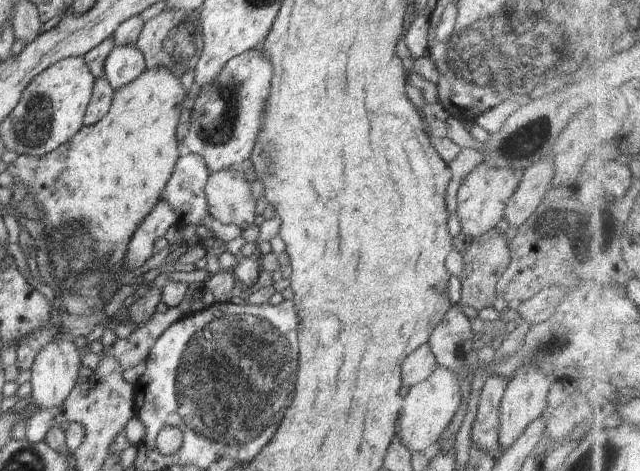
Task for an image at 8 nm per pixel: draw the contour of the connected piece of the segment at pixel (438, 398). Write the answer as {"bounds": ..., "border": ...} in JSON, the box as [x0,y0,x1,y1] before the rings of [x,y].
{"bounds":[398,365,461,455],"border":[[[439,365],[425,381],[410,387],[408,395],[404,397],[404,407],[398,419],[398,427],[400,427],[400,439],[411,454],[424,455],[428,447],[438,443],[438,439],[442,439],[442,433],[450,427],[450,421],[454,419],[461,405],[460,383],[454,371]]]}

